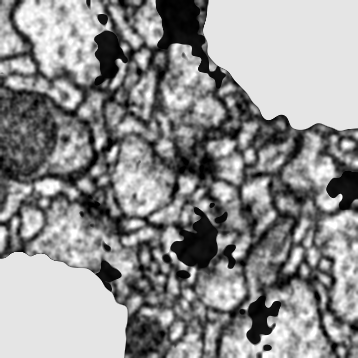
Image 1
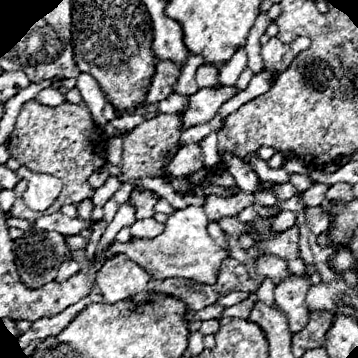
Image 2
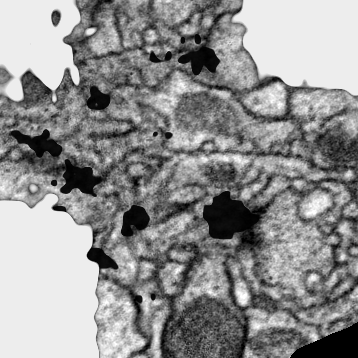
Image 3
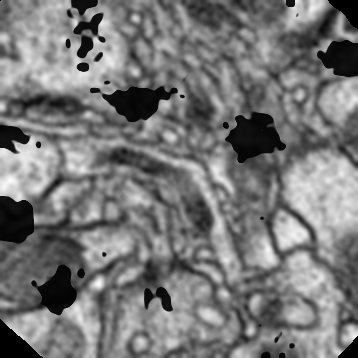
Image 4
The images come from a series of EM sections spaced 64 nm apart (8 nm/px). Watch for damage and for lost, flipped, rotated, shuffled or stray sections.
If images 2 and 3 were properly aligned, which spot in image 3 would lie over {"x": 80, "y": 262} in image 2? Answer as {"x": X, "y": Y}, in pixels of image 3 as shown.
{"x": 297, "y": 127}

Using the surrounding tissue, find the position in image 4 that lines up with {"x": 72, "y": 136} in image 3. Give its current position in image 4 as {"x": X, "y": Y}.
{"x": 175, "y": 64}

